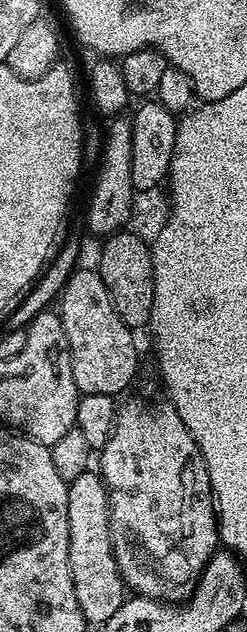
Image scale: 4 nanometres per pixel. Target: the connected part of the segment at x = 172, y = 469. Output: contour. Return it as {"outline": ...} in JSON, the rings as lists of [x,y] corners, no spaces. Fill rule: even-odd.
{"outline":[[[130,399],[126,404],[118,407],[118,415],[114,419],[114,428],[108,437],[108,441],[100,449],[102,455],[102,471],[100,478],[108,492],[108,530],[110,532],[110,549],[114,557],[114,565],[118,568],[119,576],[127,588],[130,587],[135,596],[144,599],[160,599],[167,603],[185,601],[194,594],[194,587],[198,583],[198,578],[202,575],[202,570],[206,568],[207,561],[211,555],[220,547],[220,536],[218,533],[218,516],[216,514],[216,504],[214,492],[210,489],[210,478],[204,457],[192,437],[188,433],[188,425],[180,421],[180,413],[173,403],[163,401],[163,403],[145,403],[142,399]]]}

